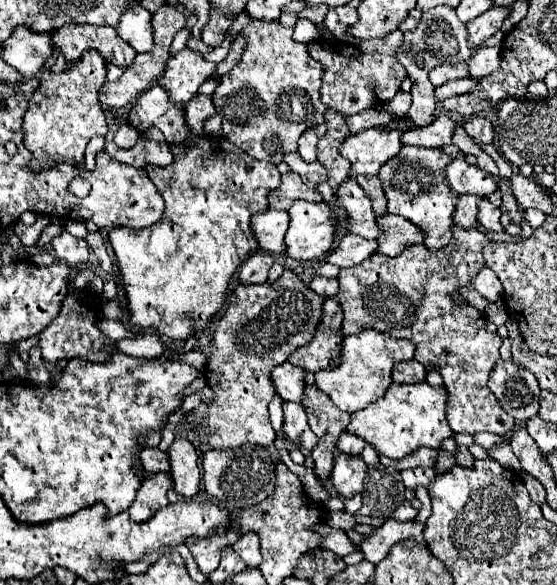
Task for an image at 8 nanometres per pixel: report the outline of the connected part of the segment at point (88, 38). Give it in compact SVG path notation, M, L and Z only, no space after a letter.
M64 25L56 31L52 31L54 45L58 51L72 61L78 61L80 55L88 49L100 51L100 55L118 65L128 67L132 63L132 57L136 57L136 51L128 47L114 31L114 27L94 27L94 25Z

